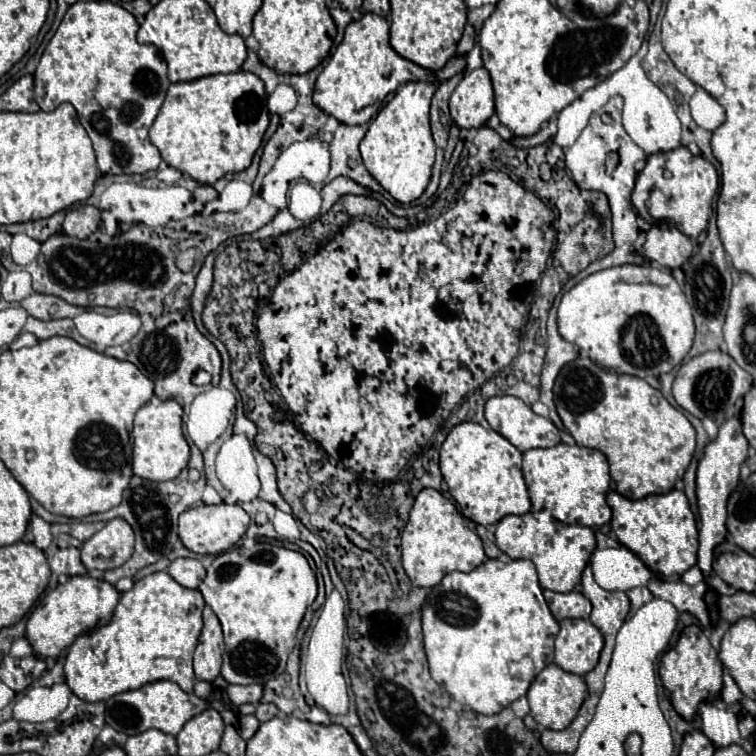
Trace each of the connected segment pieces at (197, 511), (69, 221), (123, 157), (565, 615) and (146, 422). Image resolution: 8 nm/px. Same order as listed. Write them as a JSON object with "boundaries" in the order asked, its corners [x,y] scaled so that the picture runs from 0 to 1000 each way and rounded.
{"boundaries":[[[[302,665],[265,668],[265,671],[249,673],[238,681],[235,708],[251,729],[265,731],[265,734],[288,734],[315,718],[315,713],[325,705],[328,692],[331,692],[331,684],[317,668],[302,668]]],[[[108,271],[103,276],[93,276],[85,290],[85,308],[93,313],[114,316],[132,298],[132,279],[122,271]]],[[[98,4],[66,52],[50,91],[38,98],[45,104],[50,147],[71,147],[82,134],[95,136],[122,184],[130,224],[146,231],[193,229],[209,224],[214,213],[212,200],[196,184],[196,173],[217,136],[225,107],[212,67],[204,60],[185,60],[180,41],[177,20],[153,4]]],[[[720,782],[722,798],[733,813],[735,821],[743,819],[778,819],[780,816],[780,795],[767,782],[754,784],[735,784],[735,782]]],[[[230,528],[212,530],[209,536],[190,536],[177,554],[177,628],[198,636],[225,636],[246,620],[251,591],[241,570],[241,538]]]]}

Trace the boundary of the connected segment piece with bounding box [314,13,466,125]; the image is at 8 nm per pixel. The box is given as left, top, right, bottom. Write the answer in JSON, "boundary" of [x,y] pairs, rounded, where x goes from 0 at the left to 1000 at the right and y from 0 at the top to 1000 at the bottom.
{"boundary":[[[484,17],[476,28],[466,28],[458,36],[455,54],[444,62],[434,86],[418,104],[415,136],[426,142],[426,147],[431,147],[434,152],[444,155],[450,163],[458,163],[458,165],[487,163],[492,157],[492,149],[500,149],[511,126],[521,123],[526,115],[545,107],[585,110],[616,91],[616,73],[601,73],[593,81],[593,86],[579,94],[566,94],[561,89],[553,89],[550,83],[532,78],[519,65],[513,44],[516,44],[516,36],[511,25],[495,17]]]}

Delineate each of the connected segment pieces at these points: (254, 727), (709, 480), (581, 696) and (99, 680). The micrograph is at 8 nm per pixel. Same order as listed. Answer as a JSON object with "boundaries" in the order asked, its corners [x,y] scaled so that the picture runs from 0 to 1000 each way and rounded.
{"boundaries":[[[[323,946],[323,948],[315,951],[312,964],[315,964],[315,972],[317,972],[323,980],[328,980],[328,978],[341,967],[341,959],[344,959],[344,954],[341,954],[336,946]]],[[[976,552],[963,554],[944,583],[937,586],[931,594],[931,604],[923,612],[921,623],[921,655],[923,655],[923,676],[926,676],[926,689],[929,697],[923,702],[926,713],[926,726],[923,726],[923,750],[929,758],[937,763],[942,761],[942,745],[944,745],[944,726],[960,716],[963,710],[963,697],[960,697],[960,665],[966,652],[971,652],[976,636],[979,636],[979,615],[989,604],[989,583],[981,575],[981,562]]],[[[725,880],[701,906],[698,911],[698,927],[701,927],[701,946],[722,964],[733,964],[733,967],[743,967],[749,964],[757,951],[762,948],[765,938],[770,935],[772,925],[778,922],[778,909],[772,903],[772,898],[767,893],[751,890],[746,885],[741,885],[738,880]]],[[[220,755],[193,761],[190,766],[180,769],[172,782],[159,787],[159,795],[140,827],[130,827],[108,837],[93,853],[87,877],[85,877],[87,906],[108,927],[140,927],[148,919],[185,911],[188,906],[198,901],[212,901],[212,898],[230,901],[238,906],[241,914],[251,917],[257,906],[254,864],[259,858],[259,851],[267,835],[267,803],[270,803],[267,784],[257,779],[243,779]]]]}

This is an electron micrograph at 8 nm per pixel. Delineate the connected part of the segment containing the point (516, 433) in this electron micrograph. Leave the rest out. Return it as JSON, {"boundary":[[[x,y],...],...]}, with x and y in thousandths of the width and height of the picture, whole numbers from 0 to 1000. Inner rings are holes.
{"boundary":[[[672,522],[648,525],[643,530],[643,557],[648,560],[648,565],[656,573],[661,573],[667,581],[672,581],[688,597],[698,597],[698,594],[709,594],[709,591],[733,591],[741,586],[741,570],[735,567],[735,562],[728,554],[709,549],[685,525],[672,525]]]}

